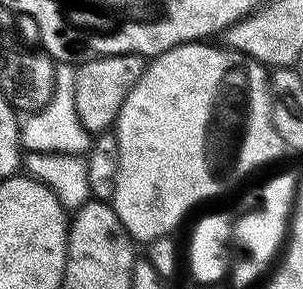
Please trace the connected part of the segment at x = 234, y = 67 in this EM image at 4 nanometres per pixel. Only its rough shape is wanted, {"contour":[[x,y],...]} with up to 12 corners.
{"contour":[[224,45],[156,55],[115,123],[138,243],[286,149],[269,74]]}

